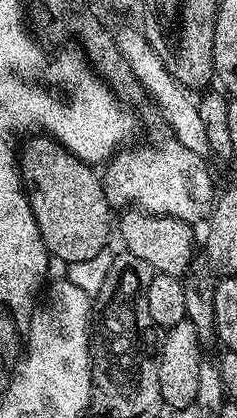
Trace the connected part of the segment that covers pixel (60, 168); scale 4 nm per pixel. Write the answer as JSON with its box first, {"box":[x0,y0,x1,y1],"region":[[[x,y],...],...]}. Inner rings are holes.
{"box":[18,141,114,264],"region":[[[36,141],[33,145],[23,146],[18,157],[18,164],[24,182],[24,192],[28,195],[30,211],[38,223],[42,243],[49,254],[68,261],[69,264],[81,263],[82,260],[94,259],[109,247],[108,236],[114,233],[114,210],[104,194],[101,174],[87,161],[80,161],[75,153],[65,149],[59,141]]]}

